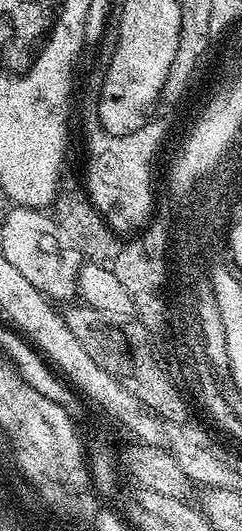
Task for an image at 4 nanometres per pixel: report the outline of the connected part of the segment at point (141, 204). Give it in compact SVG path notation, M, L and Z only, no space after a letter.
M153 119L130 135L113 135L110 138L91 126L82 133L88 144L88 161L94 165L94 175L84 179L93 207L115 233L141 225L149 211L148 166L161 156L160 144L168 133L167 123Z

